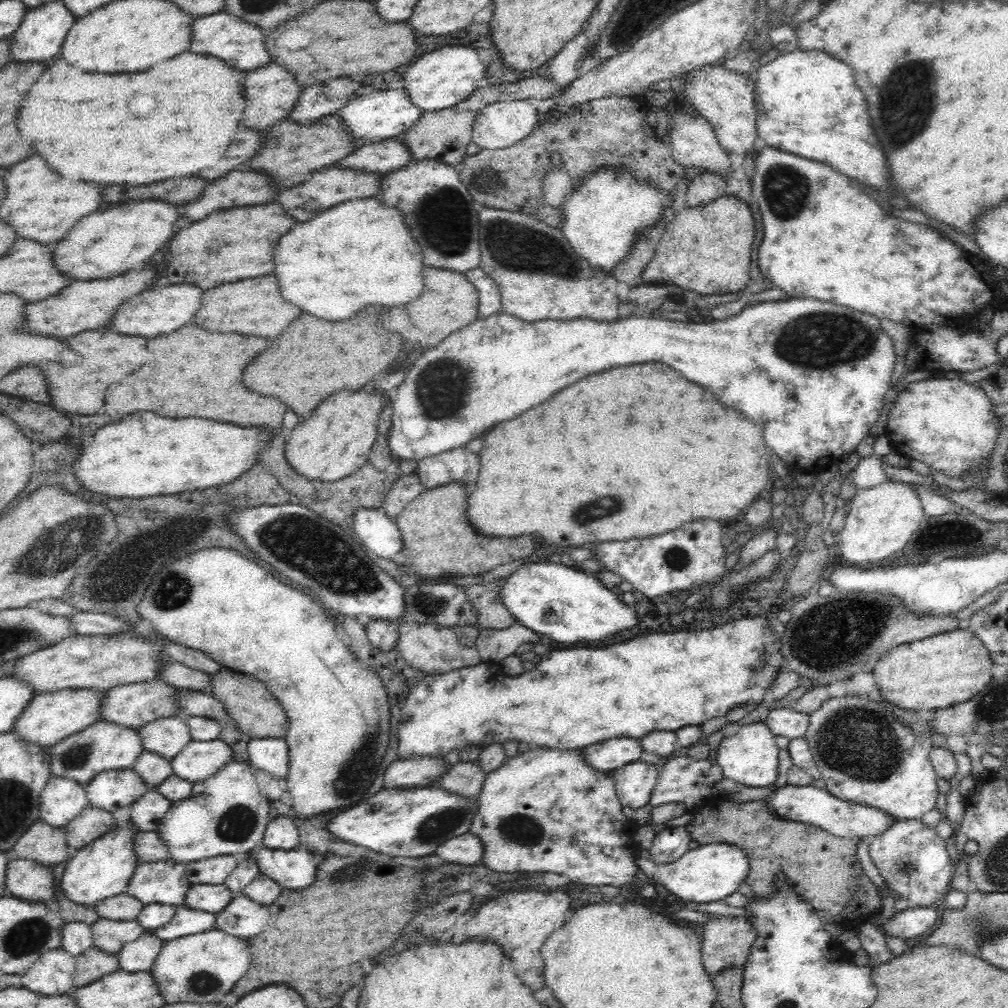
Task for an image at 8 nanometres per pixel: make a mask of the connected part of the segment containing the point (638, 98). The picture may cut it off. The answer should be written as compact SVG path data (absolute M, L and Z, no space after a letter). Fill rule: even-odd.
M643 94L588 100L569 108L562 116L556 116L555 109L552 109L547 114L541 114L537 128L514 146L498 150L482 149L476 155L466 156L462 164L457 167L460 180L462 184L467 185L472 198L481 207L521 212L526 215L534 214L540 205L547 204L543 193L543 178L550 169L554 168L550 157L556 152L562 160L563 170L570 177L573 190L577 191L586 175L610 167L614 171L626 169L634 175L638 183L652 185L660 189L664 195L668 195L673 192L674 186L682 177L683 168L672 158L671 145L660 141L655 128L648 122L647 114L651 109L652 106Z

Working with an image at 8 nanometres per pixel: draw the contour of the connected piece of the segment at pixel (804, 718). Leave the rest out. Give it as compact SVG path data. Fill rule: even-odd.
M777 708L769 713L764 724L771 734L793 739L803 738L809 726L809 716L786 708Z

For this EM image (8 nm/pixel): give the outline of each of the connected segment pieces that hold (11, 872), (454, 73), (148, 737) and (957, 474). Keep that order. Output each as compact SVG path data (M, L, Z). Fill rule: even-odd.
M30 859L26 860L10 860L8 862L8 868L6 868L6 878L5 878L5 890L8 895L19 897L20 900L42 902L42 900L50 900L51 903L52 896L54 896L54 875L52 875L51 868L47 868L37 862L32 862Z
M444 46L422 56L406 74L401 77L411 103L425 111L444 110L466 100L484 85L487 66L474 48L464 46Z
M179 714L154 720L137 732L143 750L155 752L169 760L192 742L186 718Z
M927 377L898 394L884 434L898 454L920 460L950 478L961 478L990 458L1003 428L995 415L995 404L983 389L961 379Z

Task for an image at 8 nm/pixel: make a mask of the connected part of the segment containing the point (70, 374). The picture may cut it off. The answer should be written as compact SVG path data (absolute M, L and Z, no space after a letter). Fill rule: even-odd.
M108 324L104 328L87 330L72 336L68 337L68 346L74 350L74 352L78 352L84 360L80 362L80 364L76 364L76 366L60 366L60 372L54 372L54 370L50 370L50 364L48 364L48 370L44 370L44 376L46 376L46 382L48 382L48 390L50 390L51 396L51 404L54 409L64 410L65 412L78 414L82 416L92 416L95 415L102 406L104 406L104 398L106 398L106 390L108 390L108 386L112 386L114 382L120 382L122 380L122 374L132 374L134 370L138 370L142 364L146 364L152 356L150 356L150 352L146 350L146 340L144 338L140 338L140 336L128 336L127 334L120 334L116 332L113 327Z

